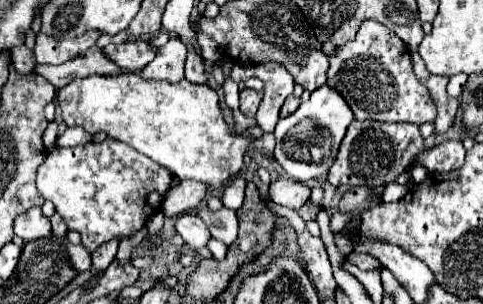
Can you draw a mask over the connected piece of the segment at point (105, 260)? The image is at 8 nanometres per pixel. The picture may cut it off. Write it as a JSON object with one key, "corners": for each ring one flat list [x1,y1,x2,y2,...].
{"corners":[[112,239,112,241,102,243,98,249,92,251,92,267,96,271,102,271,102,269,106,269,112,263,112,259,116,255,116,249,118,249,118,241,120,239]]}

